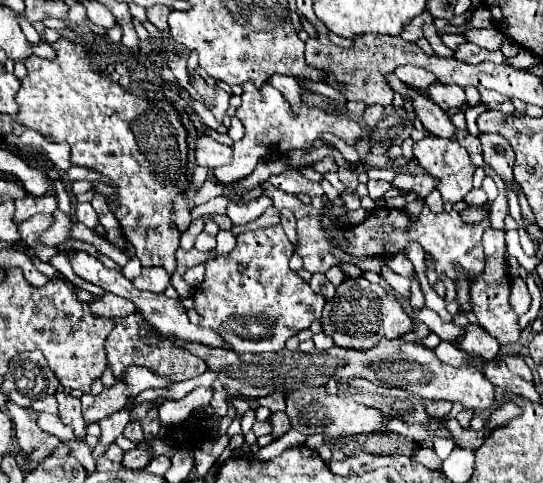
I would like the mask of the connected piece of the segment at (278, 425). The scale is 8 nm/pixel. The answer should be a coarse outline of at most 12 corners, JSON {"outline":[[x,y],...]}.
{"outline":[[273,412],[269,422],[273,438],[281,438],[291,430],[285,412]]}

